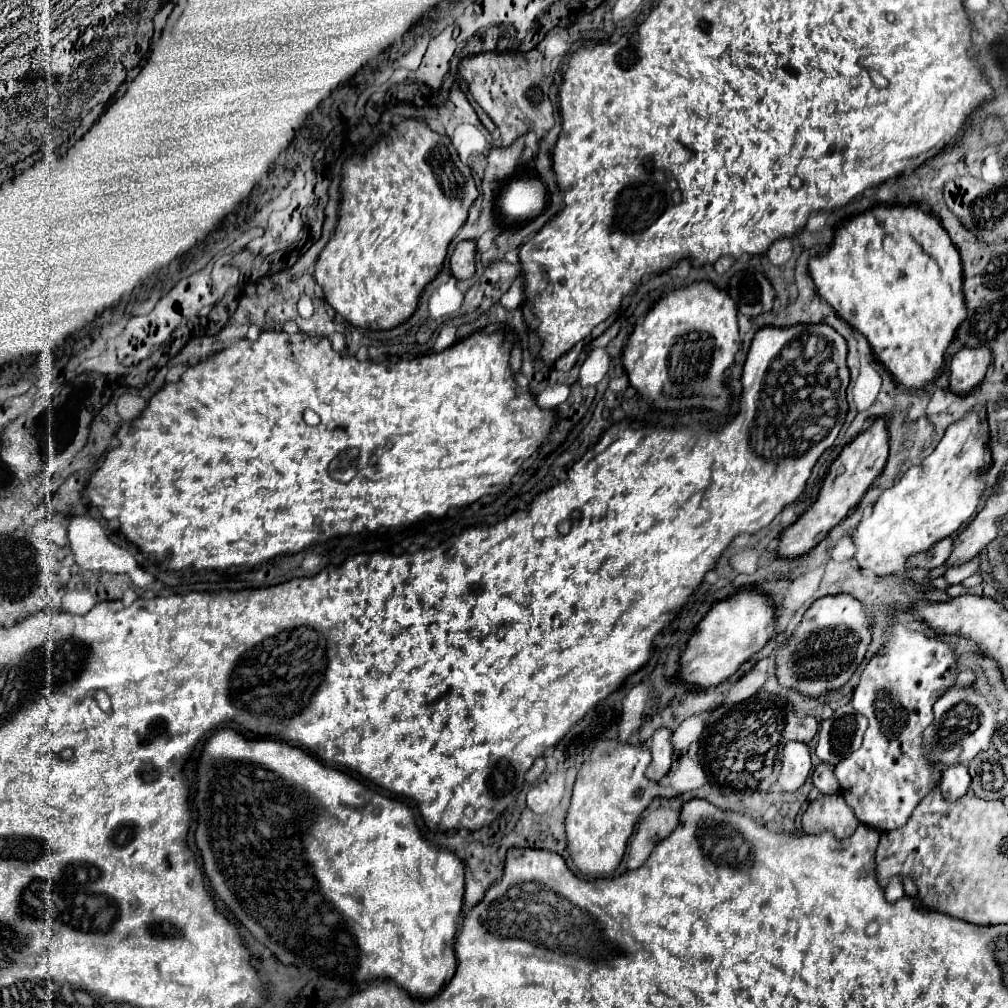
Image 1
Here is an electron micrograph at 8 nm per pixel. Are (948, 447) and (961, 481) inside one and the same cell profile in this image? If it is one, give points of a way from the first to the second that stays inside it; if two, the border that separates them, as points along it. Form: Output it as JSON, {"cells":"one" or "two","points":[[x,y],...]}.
{"cells":"one","points":[[951,462]]}

